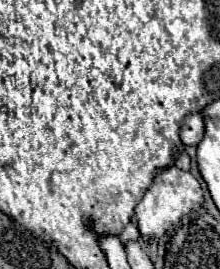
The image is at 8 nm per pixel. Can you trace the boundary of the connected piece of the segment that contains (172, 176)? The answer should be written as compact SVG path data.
M171 165L155 175L151 187L145 191L143 199L137 203L133 219L137 221L141 235L149 235L153 239L159 239L173 223L177 223L181 217L195 211L201 203L203 203L203 191L201 191L199 181L191 173L181 171L175 165Z

